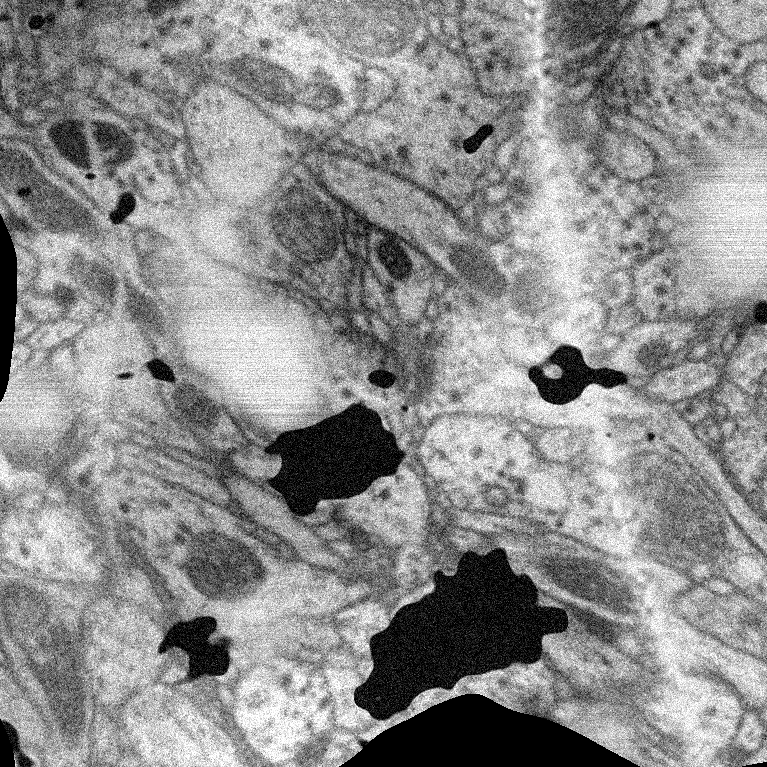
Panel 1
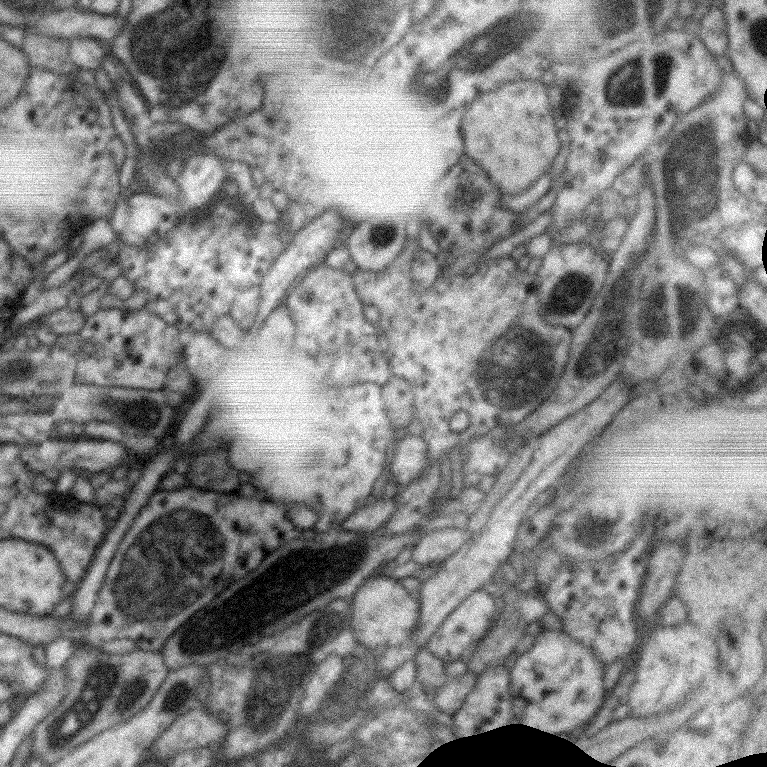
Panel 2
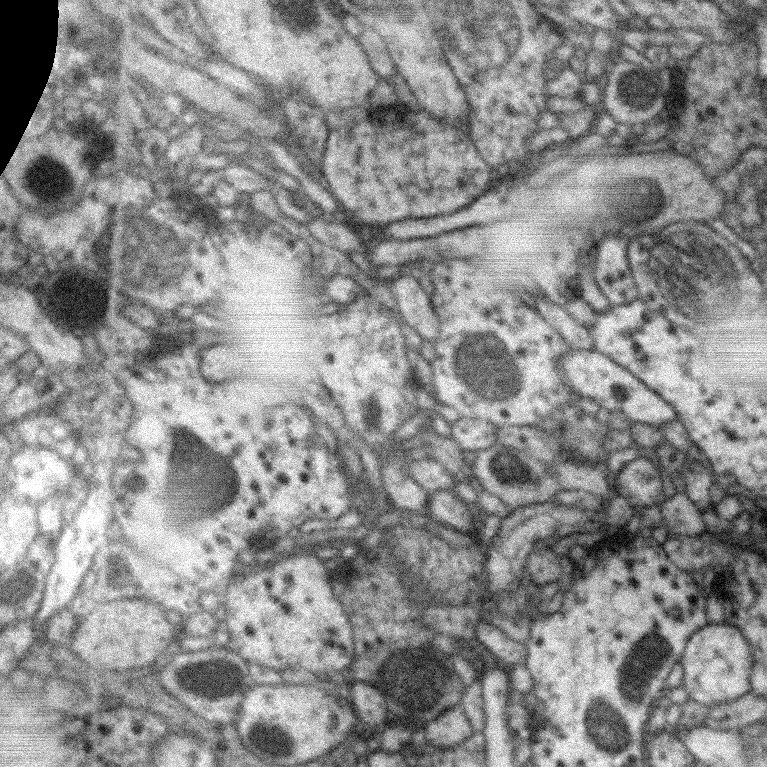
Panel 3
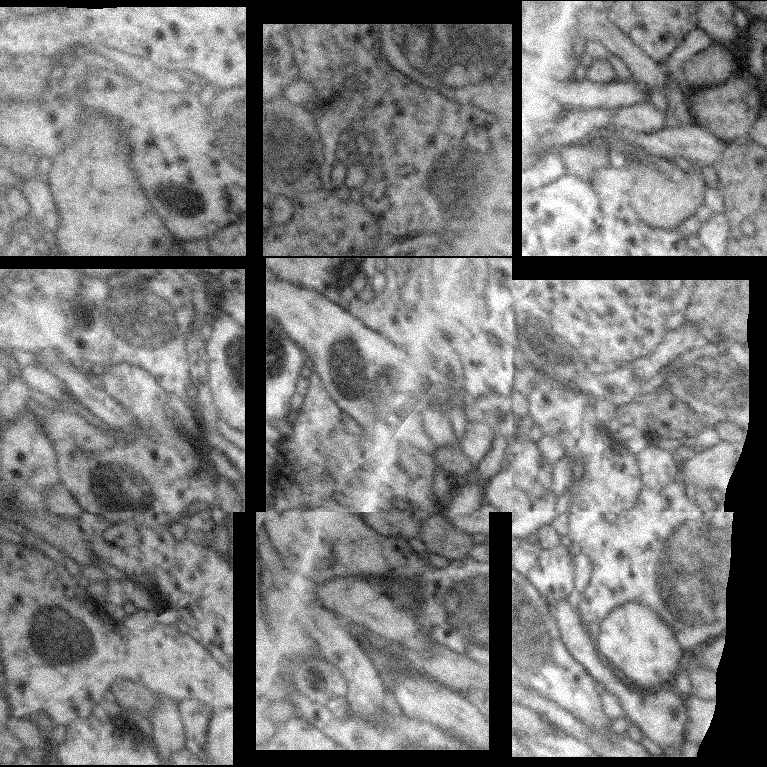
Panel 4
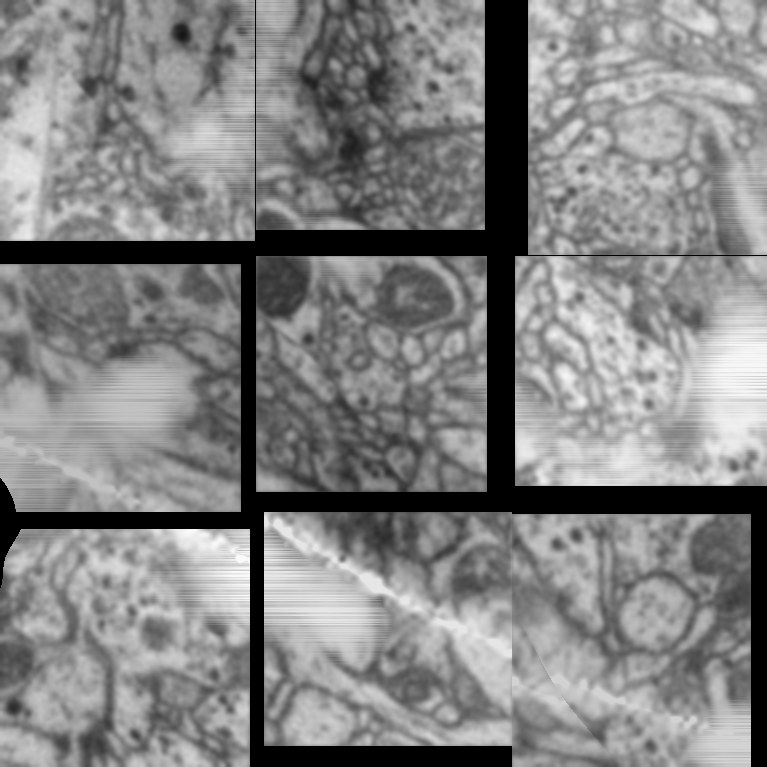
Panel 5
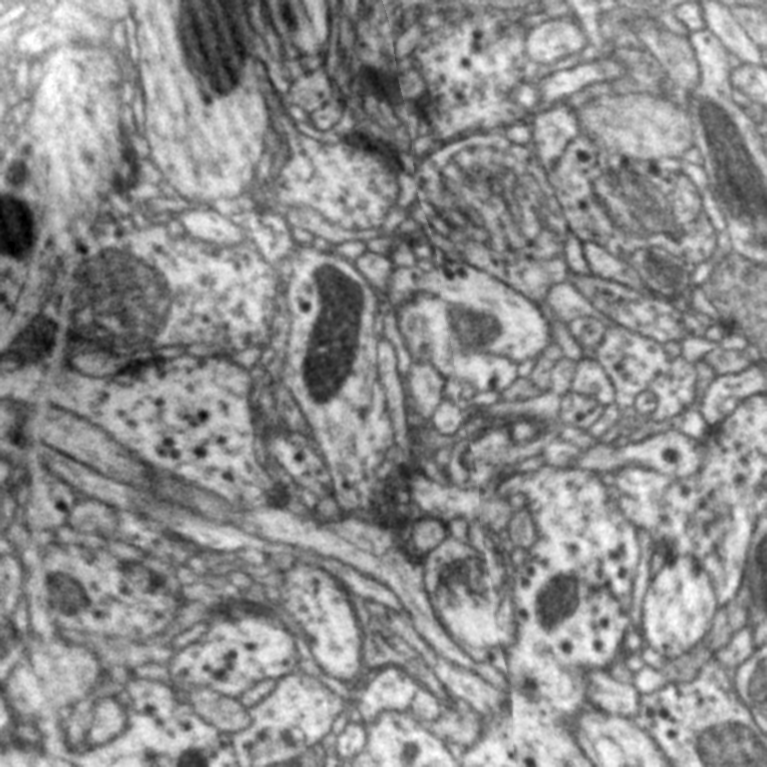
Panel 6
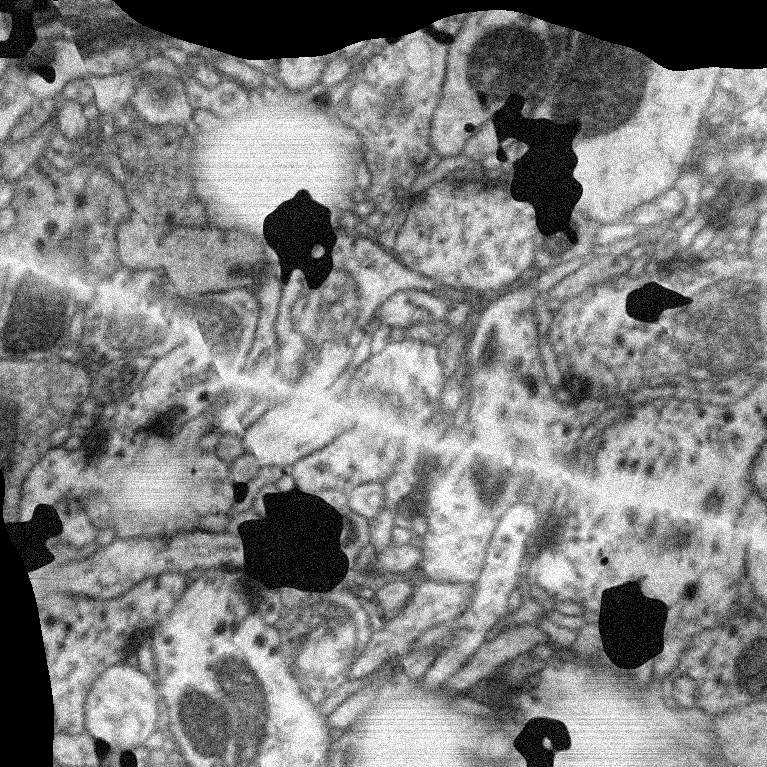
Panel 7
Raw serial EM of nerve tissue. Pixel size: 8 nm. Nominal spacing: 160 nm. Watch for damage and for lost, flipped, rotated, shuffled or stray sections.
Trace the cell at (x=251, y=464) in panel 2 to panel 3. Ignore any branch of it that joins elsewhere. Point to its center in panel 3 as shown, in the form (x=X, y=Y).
(x=447, y=508)

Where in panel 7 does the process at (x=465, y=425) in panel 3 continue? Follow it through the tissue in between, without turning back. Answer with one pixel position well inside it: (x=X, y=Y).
(x=363, y=502)

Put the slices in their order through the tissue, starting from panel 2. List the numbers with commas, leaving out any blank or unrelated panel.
2, 1, 4, 5, 6, 7, 3

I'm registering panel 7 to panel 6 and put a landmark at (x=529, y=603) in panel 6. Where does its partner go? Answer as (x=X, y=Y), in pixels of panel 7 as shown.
(x=259, y=682)

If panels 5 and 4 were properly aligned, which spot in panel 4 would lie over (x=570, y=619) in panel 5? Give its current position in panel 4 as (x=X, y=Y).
(x=542, y=640)

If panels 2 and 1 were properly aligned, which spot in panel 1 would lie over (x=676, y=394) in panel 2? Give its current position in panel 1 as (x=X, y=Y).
(x=107, y=442)

